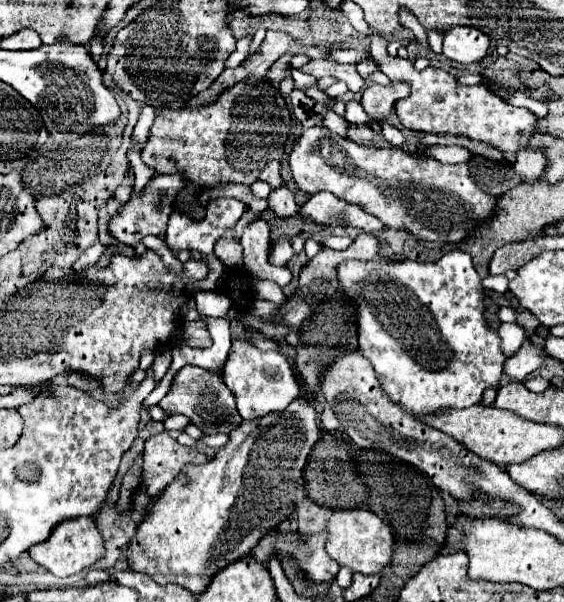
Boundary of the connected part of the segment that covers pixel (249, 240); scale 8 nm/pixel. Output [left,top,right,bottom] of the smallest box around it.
[241,219,291,287]

